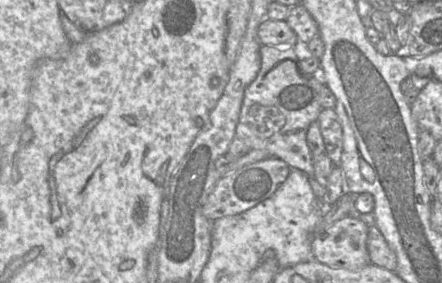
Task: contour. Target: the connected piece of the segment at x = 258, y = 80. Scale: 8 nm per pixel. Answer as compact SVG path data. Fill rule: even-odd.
M261 45L260 56L260 70L244 92L235 137L251 150L266 151L269 156L283 160L291 170L300 170L314 178L306 135L322 110L320 89L324 82L320 75L309 76L300 70L300 59L294 47Z

